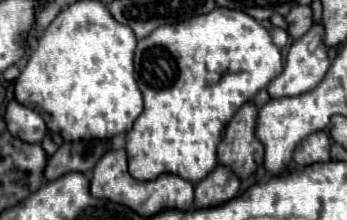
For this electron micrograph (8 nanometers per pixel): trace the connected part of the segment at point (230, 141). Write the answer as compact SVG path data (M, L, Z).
M245 103L225 129L219 145L219 163L231 167L241 179L249 177L261 163L265 147L255 135L257 105Z

